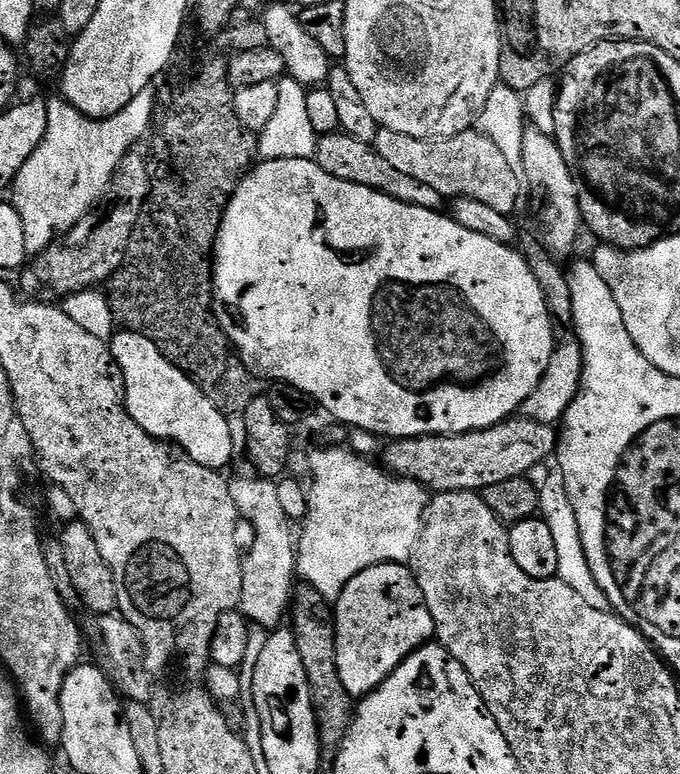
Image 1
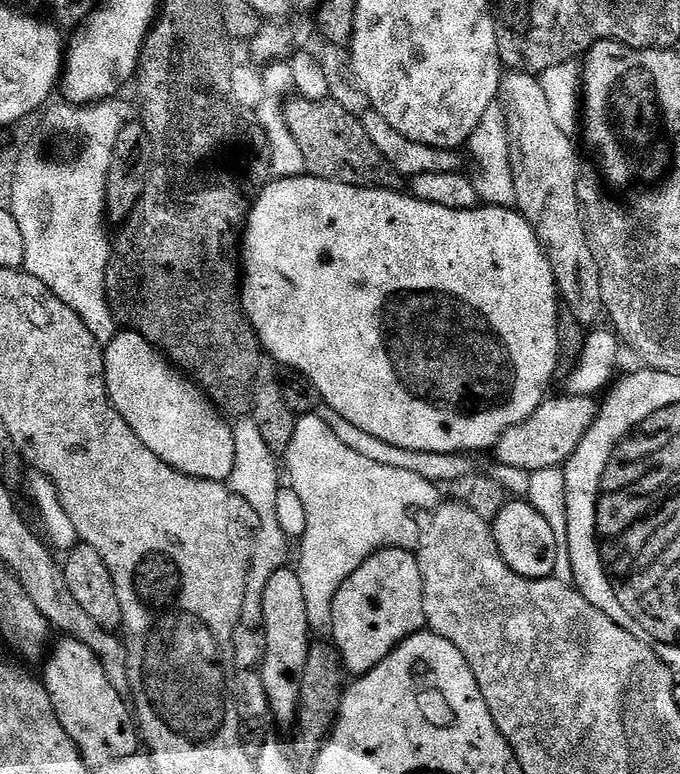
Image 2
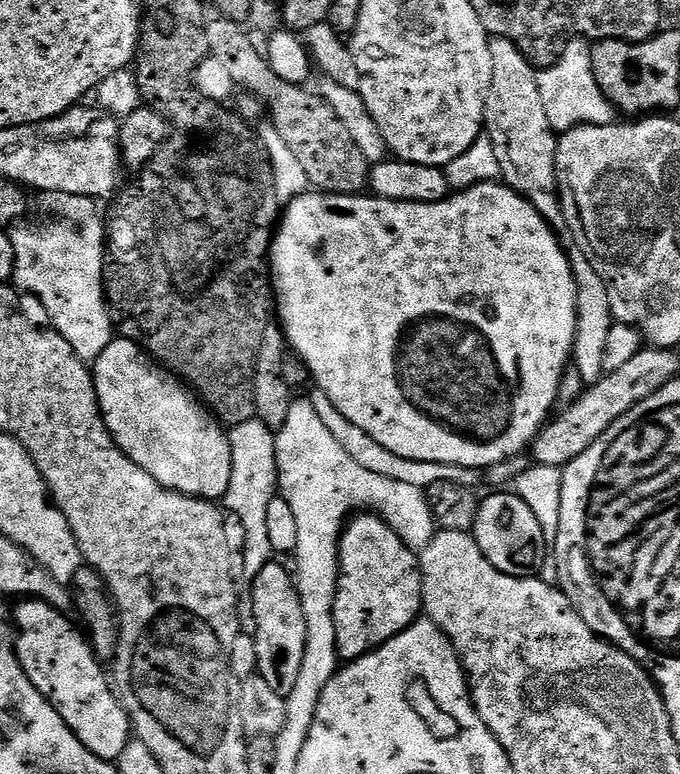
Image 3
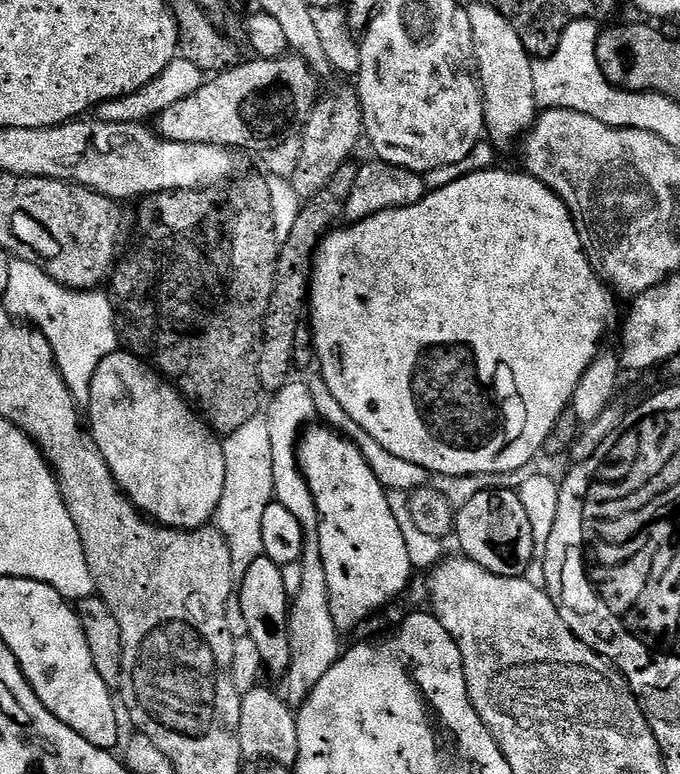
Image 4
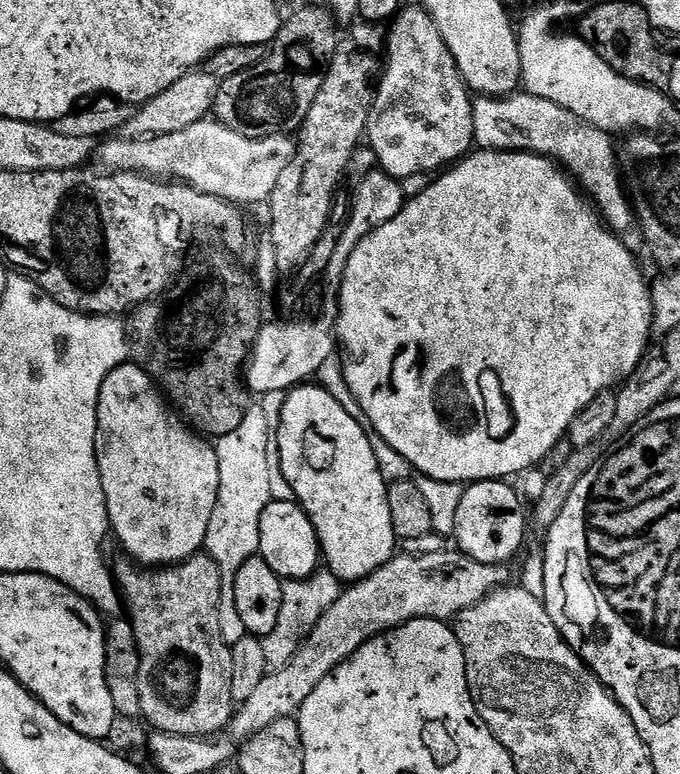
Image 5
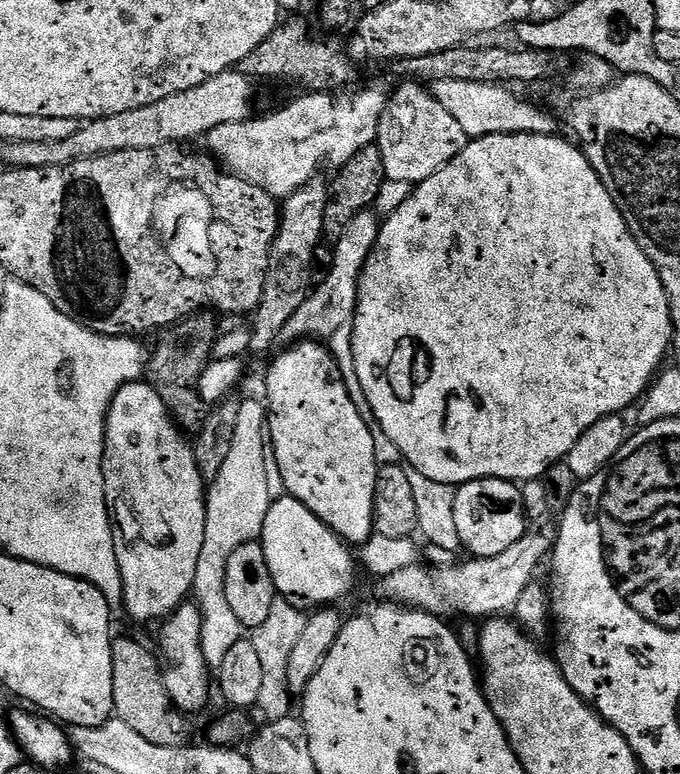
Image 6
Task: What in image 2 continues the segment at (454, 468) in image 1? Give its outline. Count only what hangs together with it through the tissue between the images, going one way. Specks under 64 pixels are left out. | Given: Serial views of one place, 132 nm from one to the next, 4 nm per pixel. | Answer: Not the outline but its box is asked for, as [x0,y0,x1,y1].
[494,396,598,472]

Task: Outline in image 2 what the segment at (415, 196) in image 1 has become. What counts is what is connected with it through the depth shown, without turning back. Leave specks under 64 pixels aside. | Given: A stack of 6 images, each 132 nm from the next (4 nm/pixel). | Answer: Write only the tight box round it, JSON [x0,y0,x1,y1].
[282,98,397,188]

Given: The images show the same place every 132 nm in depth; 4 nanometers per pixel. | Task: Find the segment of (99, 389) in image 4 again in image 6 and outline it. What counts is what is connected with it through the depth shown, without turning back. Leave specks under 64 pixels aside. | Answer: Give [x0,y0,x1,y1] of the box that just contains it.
[102,379,206,624]

